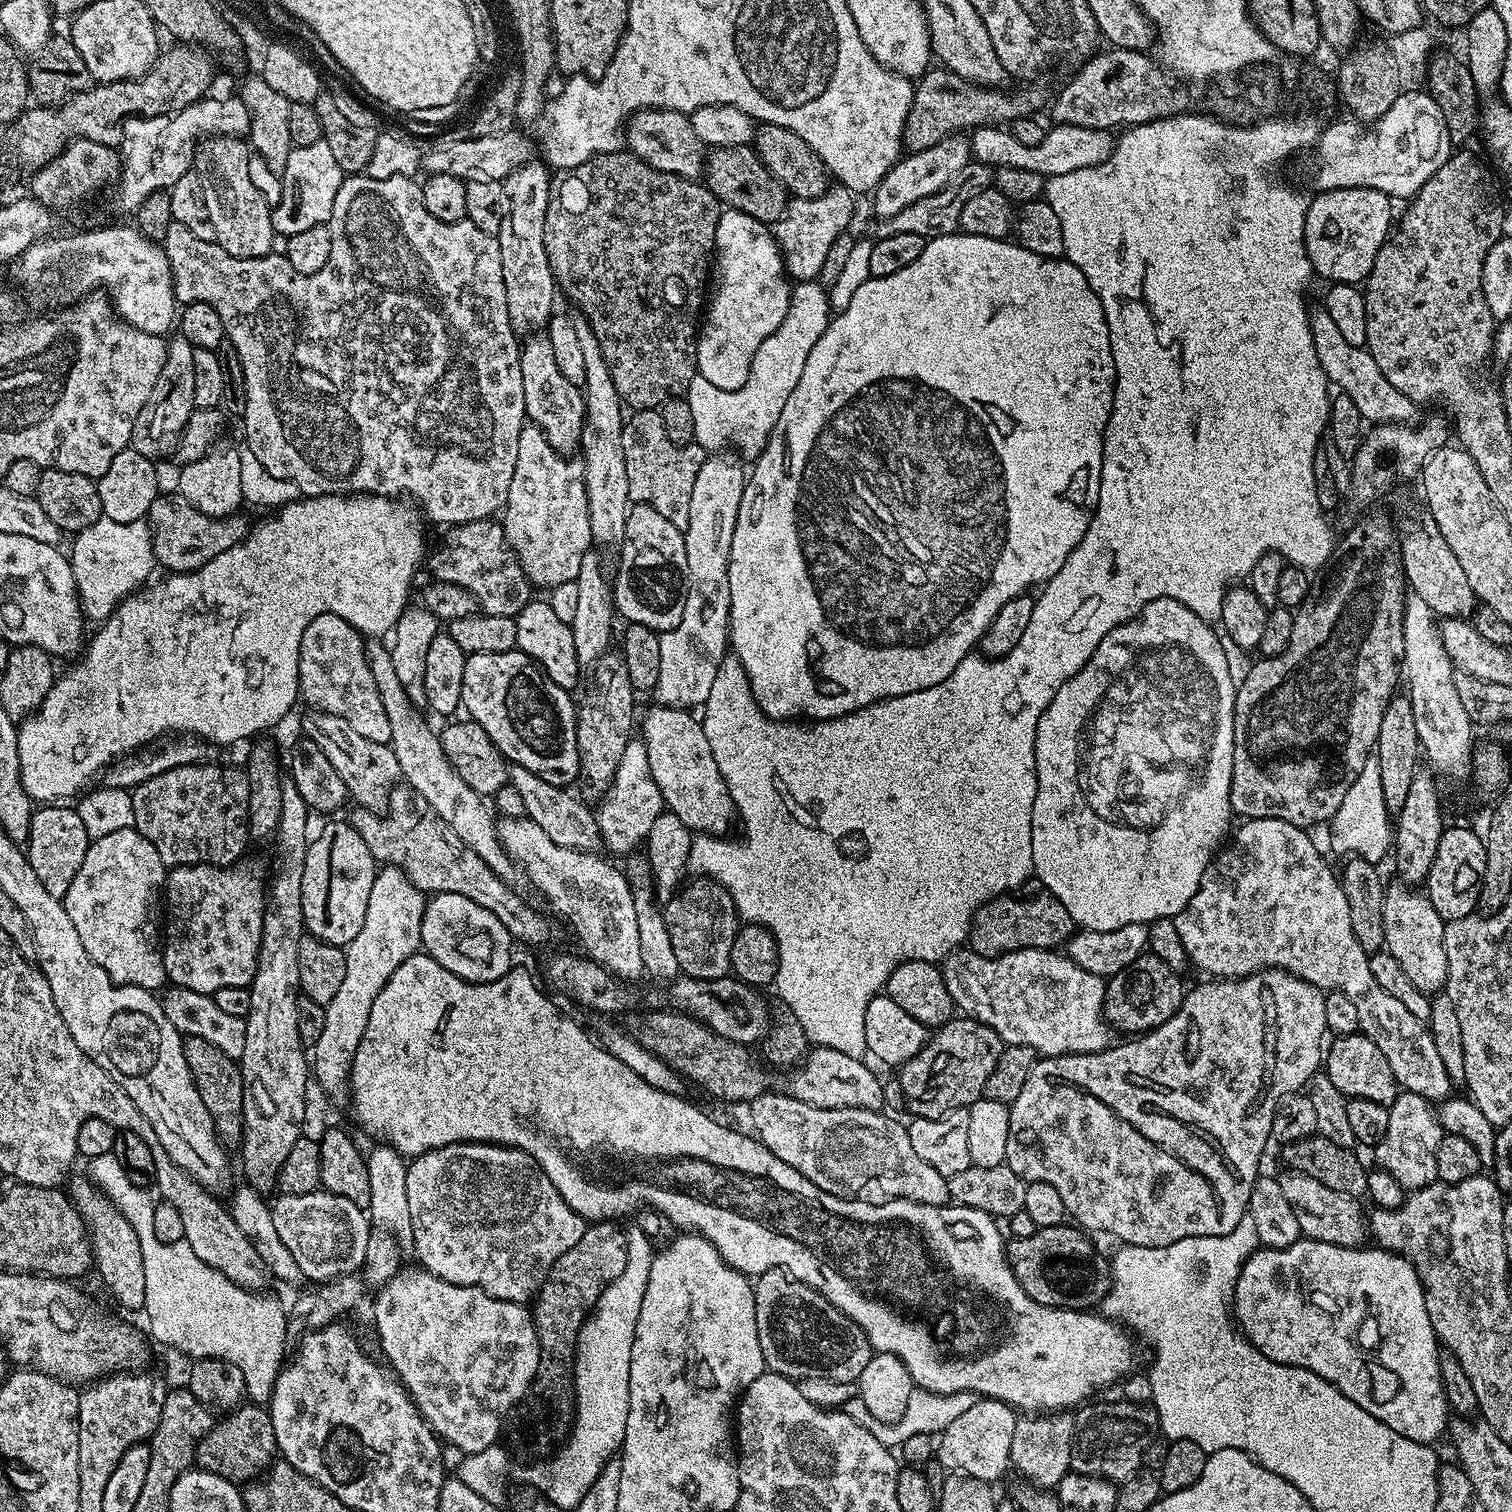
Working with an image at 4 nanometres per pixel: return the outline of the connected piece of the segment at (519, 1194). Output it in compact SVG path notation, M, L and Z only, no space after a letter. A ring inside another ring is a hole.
M447 1144L415 1157L406 1174L412 1243L419 1267L446 1282L474 1286L503 1301L529 1303L550 1274L554 1262L582 1238L586 1221L558 1194L554 1182L530 1154L501 1144Z

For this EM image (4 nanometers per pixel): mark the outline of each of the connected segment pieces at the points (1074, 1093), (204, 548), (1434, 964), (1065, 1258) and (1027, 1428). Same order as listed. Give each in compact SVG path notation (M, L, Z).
M1033 1076L1026 1078L1026 1086L1022 1086L1018 1098L1014 1098L1014 1102L1009 1107L1009 1137L1006 1138L1004 1164L1008 1165L1010 1170L1014 1170L1027 1182L1050 1183L1051 1186L1054 1186L1054 1189L1058 1190L1067 1215L1081 1229L1092 1234L1109 1232L1110 1235L1117 1236L1120 1239L1121 1245L1133 1244L1147 1248L1161 1248L1162 1246L1170 1246L1170 1242L1182 1242L1182 1238L1190 1238L1191 1236L1221 1236L1226 1234L1229 1229L1229 1225L1220 1217L1220 1204L1216 1200L1212 1183L1205 1176L1183 1164L1174 1154L1170 1154L1154 1142L1150 1142L1150 1138L1138 1134L1138 1130L1134 1130L1134 1126L1130 1126L1130 1122L1118 1118L1118 1114L1114 1114L1114 1110L1110 1106L1106 1106L1106 1102L1098 1102L1098 1098L1094 1098L1094 1094L1075 1088L1072 1084L1057 1082L1048 1078L1034 1078Z
M179 494L157 496L146 517L148 528L152 532L155 563L160 568L168 568L164 570L172 574L193 572L206 566L210 558L218 558L218 554L238 546L238 542L247 538L250 520L244 515L243 511L238 511L229 516L211 516L202 514L202 510L198 510L186 497Z
M1403 882L1389 883L1384 889L1382 918L1384 919L1384 948L1402 966L1403 972L1418 986L1420 992L1436 994L1448 983L1446 946L1444 945L1445 921L1434 910L1423 891Z
M1068 1222L1050 1226L1049 1228L1037 1227L1036 1232L1030 1234L1030 1238L1009 1239L1007 1241L1008 1265L1014 1270L1015 1275L1020 1275L1018 1282L1024 1280L1024 1284L1028 1284L1028 1288L1032 1288L1032 1292L1036 1292L1036 1288L1040 1288L1040 1280L1044 1280L1044 1296L1036 1296L1034 1302L1044 1300L1042 1306L1047 1308L1092 1310L1095 1309L1095 1304L1097 1307L1103 1301L1104 1296L1110 1290L1112 1285L1112 1265L1109 1257L1107 1255L1104 1257L1092 1245L1091 1239L1093 1240L1093 1237L1087 1231L1081 1230Z
M1068 1412L1055 1413L1035 1413L1024 1414L1017 1417L1015 1430L1012 1435L1010 1452L1011 1465L1015 1466L1025 1475L1023 1476L1029 1483L1035 1484L1045 1490L1055 1488L1060 1484L1062 1478L1068 1471L1071 1471L1070 1450L1072 1449L1073 1438L1075 1436L1075 1417Z

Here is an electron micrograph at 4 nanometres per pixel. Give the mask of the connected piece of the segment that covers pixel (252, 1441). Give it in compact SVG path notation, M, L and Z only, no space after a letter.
M245 1402L231 1409L225 1416L228 1417L221 1424L220 1421L213 1423L208 1433L197 1440L195 1463L208 1472L226 1478L232 1484L244 1486L257 1479L277 1455L272 1414L267 1407Z

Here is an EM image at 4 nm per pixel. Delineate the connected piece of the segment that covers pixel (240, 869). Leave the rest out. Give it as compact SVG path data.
M237 862L231 866L217 866L214 864L178 864L169 867L166 872L166 915L162 920L162 947L164 949L164 969L168 975L168 980L177 988L186 990L198 990L198 994L212 996L218 1005L218 1010L225 1011L235 1017L246 1017L250 1008L250 996L248 985L254 978L256 969L256 959L260 949L260 939L262 938L262 922L264 921L264 902L266 899L265 881L260 881L256 877L256 872L252 868L247 868L244 862Z

